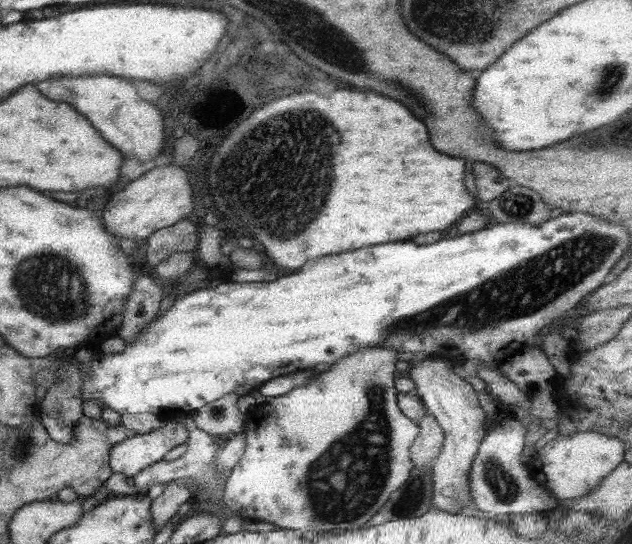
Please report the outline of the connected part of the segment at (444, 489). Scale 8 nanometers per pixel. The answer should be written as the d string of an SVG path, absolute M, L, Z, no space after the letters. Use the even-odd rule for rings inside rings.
M425 358L413 361L409 366L409 378L420 402L428 415L442 428L444 441L439 455L430 463L430 475L433 480L431 508L455 514L461 507L472 505L468 487L468 472L471 461L486 433L487 422L483 410L479 407L474 390L460 376L451 372L451 362L447 358Z

